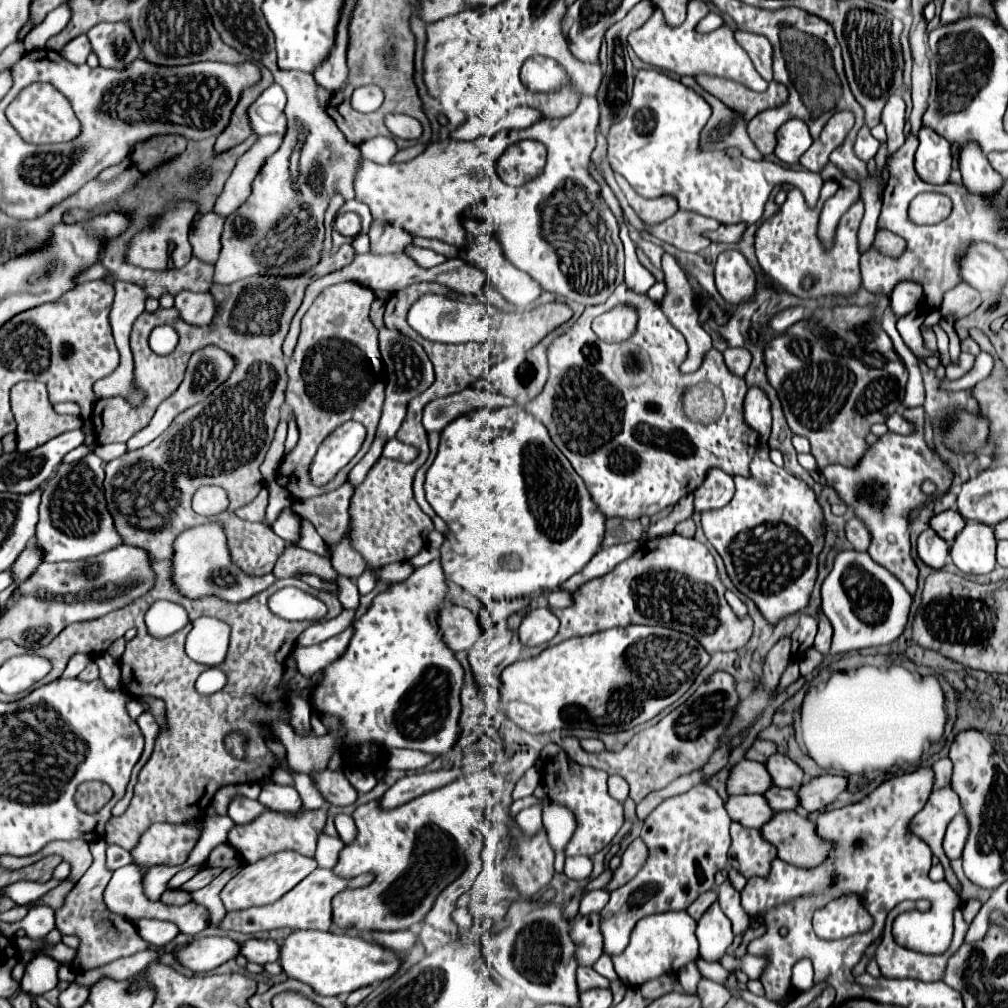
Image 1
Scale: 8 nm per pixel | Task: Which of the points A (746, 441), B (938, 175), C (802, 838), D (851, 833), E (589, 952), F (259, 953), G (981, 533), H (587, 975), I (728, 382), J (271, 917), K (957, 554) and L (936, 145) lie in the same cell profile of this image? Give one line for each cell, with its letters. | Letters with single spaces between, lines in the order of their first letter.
A I
B L
C
D
E
F
G K
H
J

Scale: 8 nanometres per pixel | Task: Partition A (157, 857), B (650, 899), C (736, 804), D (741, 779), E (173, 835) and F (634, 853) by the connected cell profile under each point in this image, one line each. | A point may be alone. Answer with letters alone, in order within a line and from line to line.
A E
B
C
D
F

